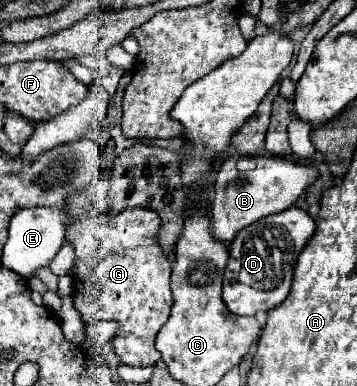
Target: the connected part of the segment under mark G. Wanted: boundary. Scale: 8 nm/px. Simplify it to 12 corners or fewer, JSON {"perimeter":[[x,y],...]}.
{"perimeter":[[146,208],[68,222],[84,324],[116,320],[130,366],[172,308],[174,260]]}

